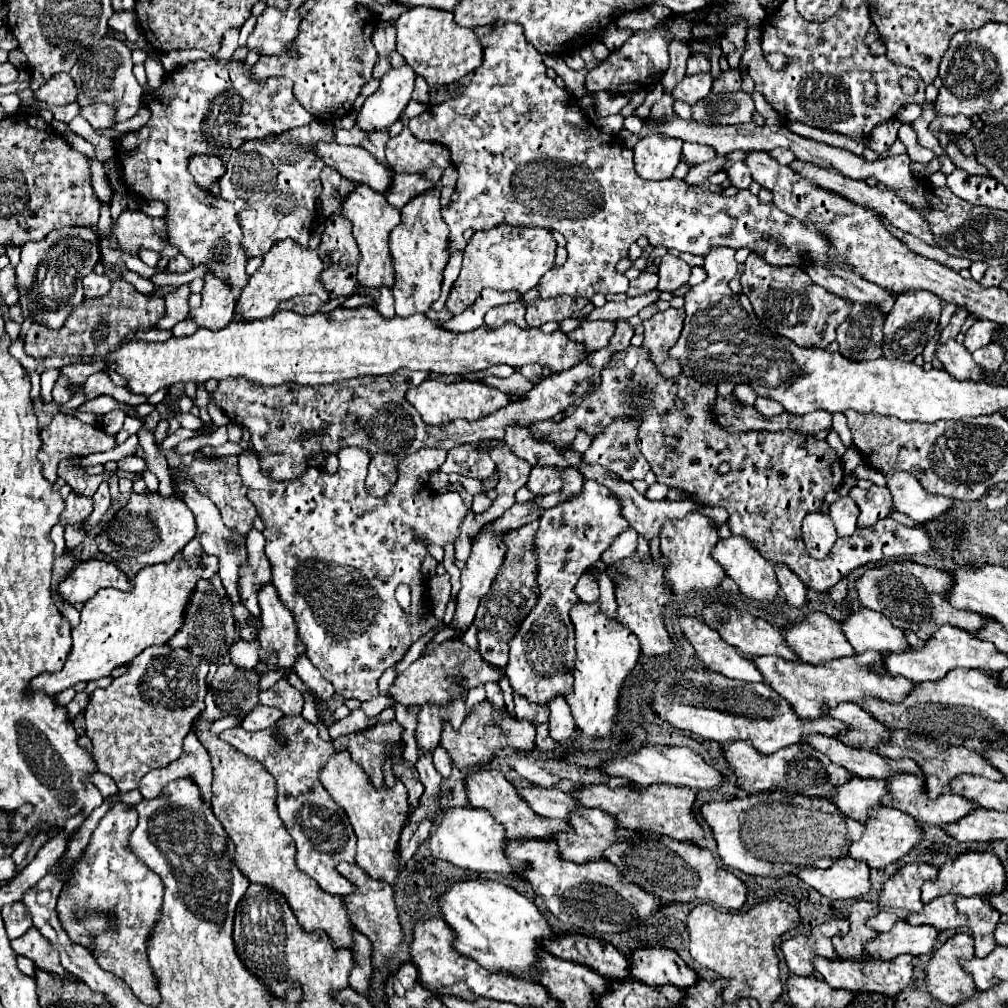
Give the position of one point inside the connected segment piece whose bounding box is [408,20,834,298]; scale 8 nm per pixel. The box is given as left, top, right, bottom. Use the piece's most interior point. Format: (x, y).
(526, 158)

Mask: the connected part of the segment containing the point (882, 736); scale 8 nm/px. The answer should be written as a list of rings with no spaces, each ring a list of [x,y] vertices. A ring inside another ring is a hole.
[[[842,702],[828,710],[828,716],[848,724],[848,729],[840,732],[837,738],[850,747],[872,750],[874,746],[890,740],[890,728],[878,724],[878,720],[874,720],[874,716],[870,716],[870,712],[860,704]]]

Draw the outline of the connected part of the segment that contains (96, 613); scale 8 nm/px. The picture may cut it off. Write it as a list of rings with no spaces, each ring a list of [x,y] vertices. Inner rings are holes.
[[[178,552],[172,562],[142,568],[134,578],[136,586],[128,592],[114,588],[98,590],[80,610],[80,624],[72,630],[74,644],[64,668],[60,672],[44,672],[34,678],[24,692],[26,698],[30,698],[36,690],[56,696],[78,682],[98,680],[112,674],[118,666],[128,664],[134,656],[138,656],[138,652],[154,644],[166,644],[184,622],[184,606],[196,582],[200,578],[212,578],[218,572],[218,558],[204,554],[202,564],[204,568],[190,568]]]

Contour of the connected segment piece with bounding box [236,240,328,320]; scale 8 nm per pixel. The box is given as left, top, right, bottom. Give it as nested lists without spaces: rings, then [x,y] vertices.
[[[280,240],[270,248],[270,252],[264,256],[262,266],[250,276],[248,286],[242,290],[242,296],[238,300],[238,314],[242,314],[244,320],[258,320],[268,318],[274,314],[278,302],[288,300],[292,296],[300,294],[316,294],[320,300],[328,300],[322,284],[318,282],[318,274],[324,270],[324,264],[318,256],[318,250],[310,250],[308,246],[296,244],[296,240]]]

